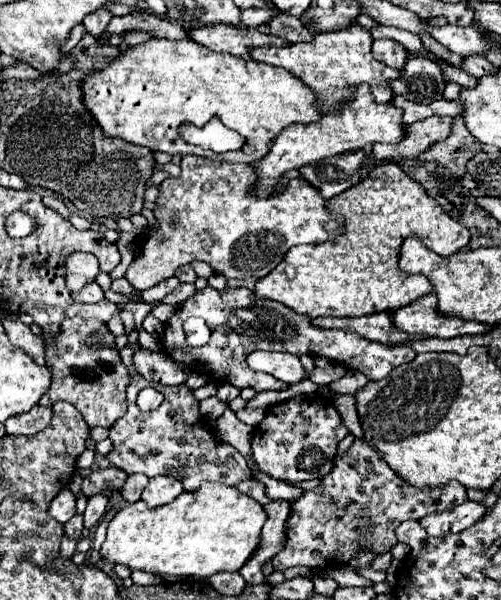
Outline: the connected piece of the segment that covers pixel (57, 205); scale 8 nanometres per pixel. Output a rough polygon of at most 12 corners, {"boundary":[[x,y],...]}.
{"boundary":[[45,196],[45,206],[69,220],[70,214],[62,199]]}

